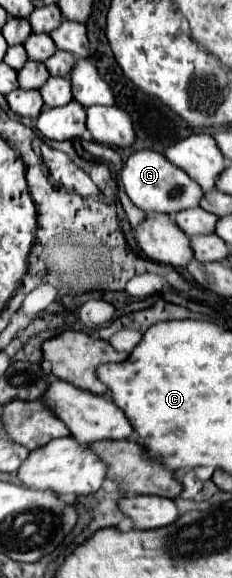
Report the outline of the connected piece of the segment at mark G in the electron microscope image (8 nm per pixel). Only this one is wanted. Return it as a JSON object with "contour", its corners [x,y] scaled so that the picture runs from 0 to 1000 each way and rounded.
{"contour":[[[608,260],[556,270],[556,277],[530,287],[522,311],[539,322],[547,339],[565,349],[616,363],[625,370],[694,367],[694,370],[754,370],[806,360],[849,360],[858,346],[875,339],[875,329],[754,284],[737,284],[703,266],[659,260]]]}

